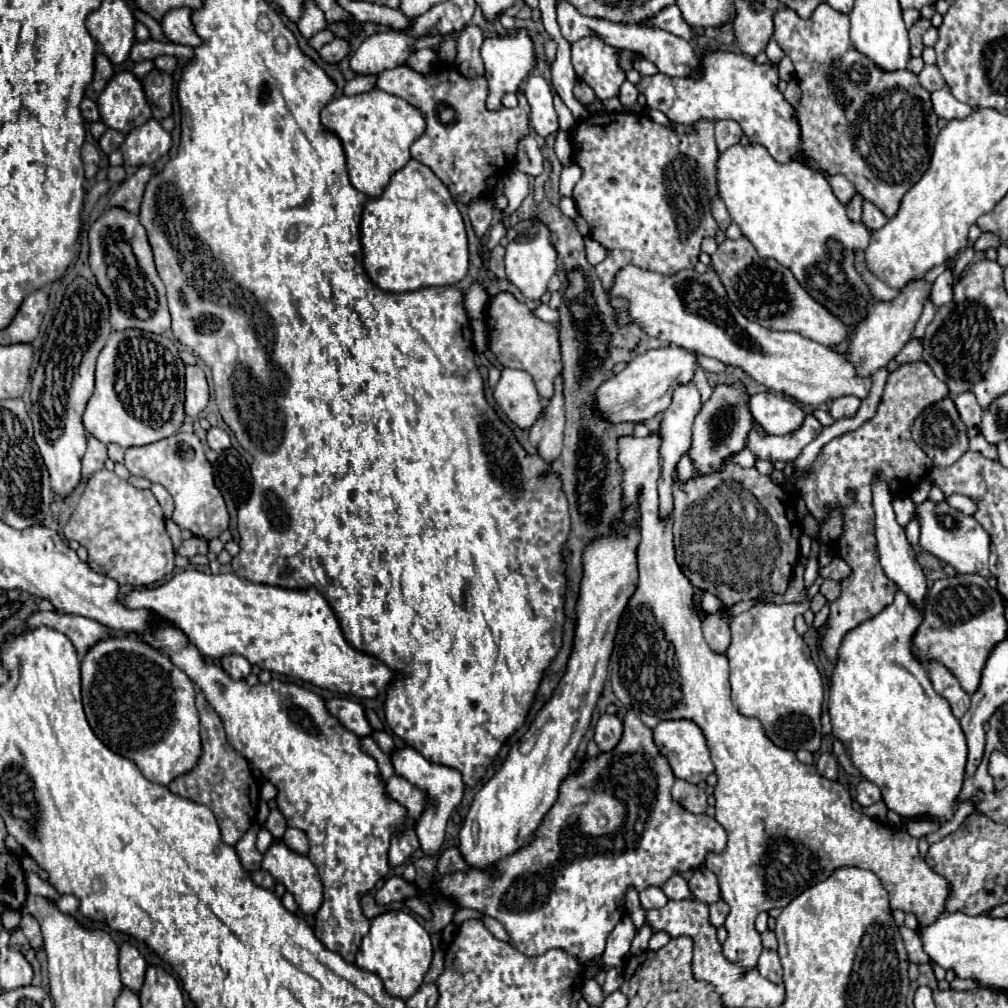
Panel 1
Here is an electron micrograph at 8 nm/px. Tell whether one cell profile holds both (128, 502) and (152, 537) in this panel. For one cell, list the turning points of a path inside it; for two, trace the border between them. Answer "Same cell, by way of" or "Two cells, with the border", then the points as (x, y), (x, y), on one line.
Same cell, by way of (144, 538)

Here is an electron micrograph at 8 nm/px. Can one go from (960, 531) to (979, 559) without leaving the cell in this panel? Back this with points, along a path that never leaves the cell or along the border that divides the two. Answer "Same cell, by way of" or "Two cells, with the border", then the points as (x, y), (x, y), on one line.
Same cell, by way of (967, 549)

